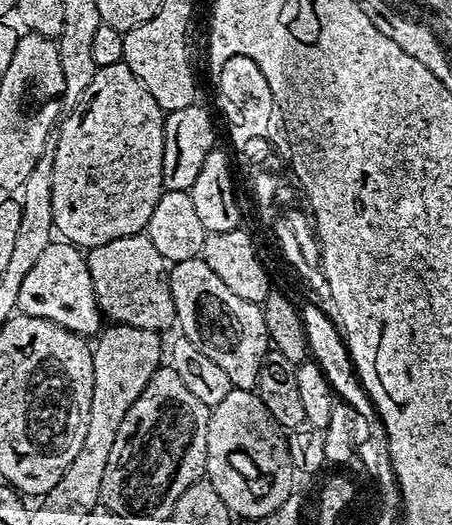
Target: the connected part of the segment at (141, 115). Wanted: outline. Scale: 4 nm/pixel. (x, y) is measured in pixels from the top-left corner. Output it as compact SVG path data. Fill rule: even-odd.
M123 61L97 67L94 81L90 81L90 86L77 103L71 104L69 111L72 112L63 116L54 139L56 152L50 189L53 228L61 240L81 249L106 245L106 241L114 241L118 237L141 234L147 228L150 213L154 213L154 205L158 205L158 197L165 192L162 141L166 112L160 108L158 101L154 101L154 97L150 97L150 93L146 93L146 85L134 77L128 64Z

